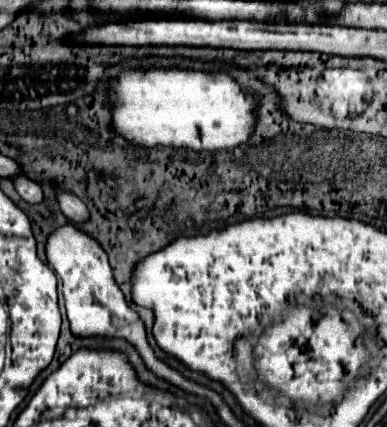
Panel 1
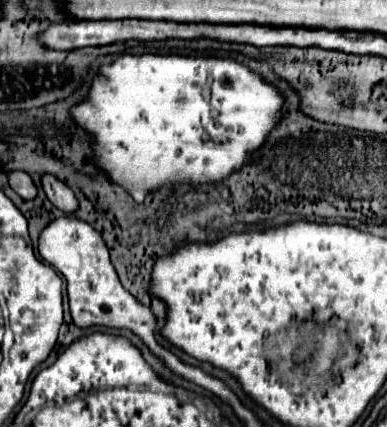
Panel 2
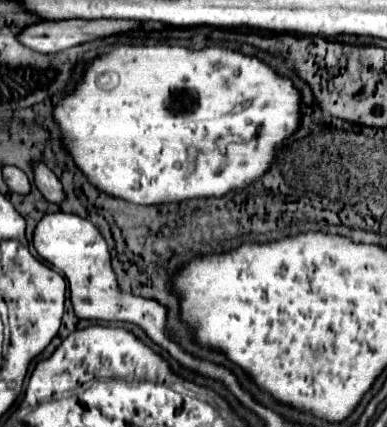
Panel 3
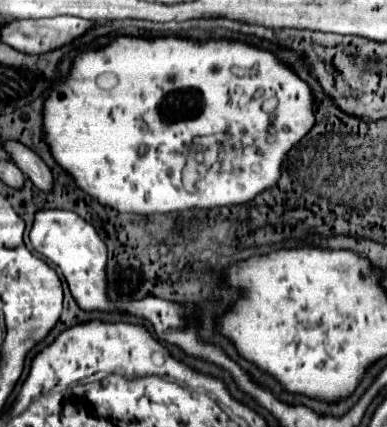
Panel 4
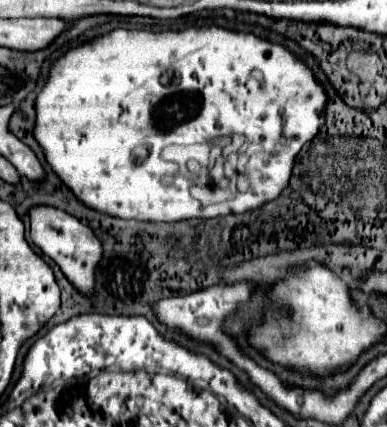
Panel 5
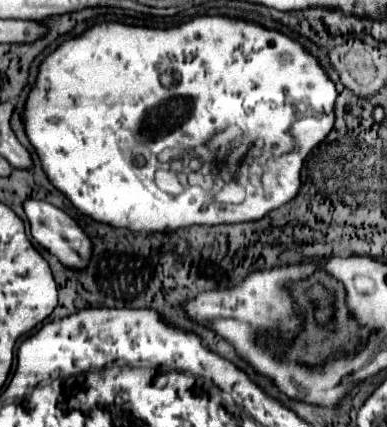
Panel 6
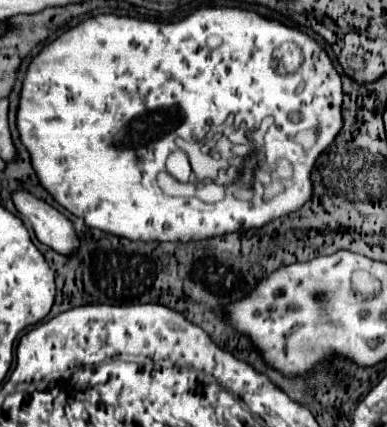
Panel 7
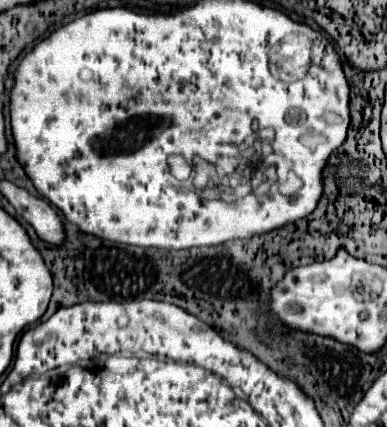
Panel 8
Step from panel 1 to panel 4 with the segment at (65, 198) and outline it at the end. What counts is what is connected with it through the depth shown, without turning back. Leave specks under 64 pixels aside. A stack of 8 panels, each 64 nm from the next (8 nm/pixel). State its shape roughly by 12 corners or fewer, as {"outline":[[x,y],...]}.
{"outline":[[12,142],[14,164],[46,194],[54,190],[50,168],[30,148]]}

